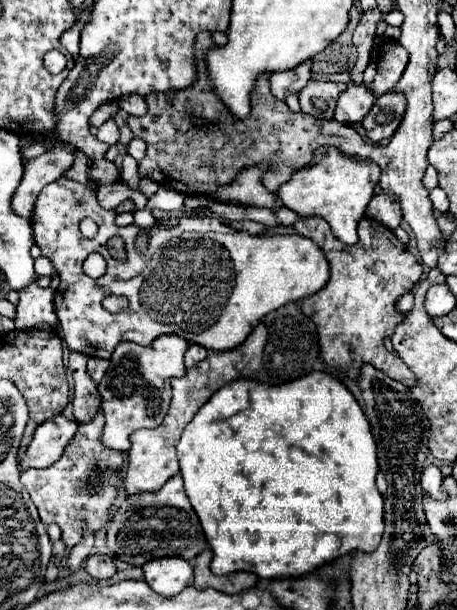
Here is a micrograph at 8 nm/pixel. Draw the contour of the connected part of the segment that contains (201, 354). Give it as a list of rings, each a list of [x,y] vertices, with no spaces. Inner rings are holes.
[[[191,344],[189,350],[185,352],[185,366],[191,368],[191,364],[197,364],[199,360],[203,360],[209,352],[205,348],[201,348],[199,344]]]

